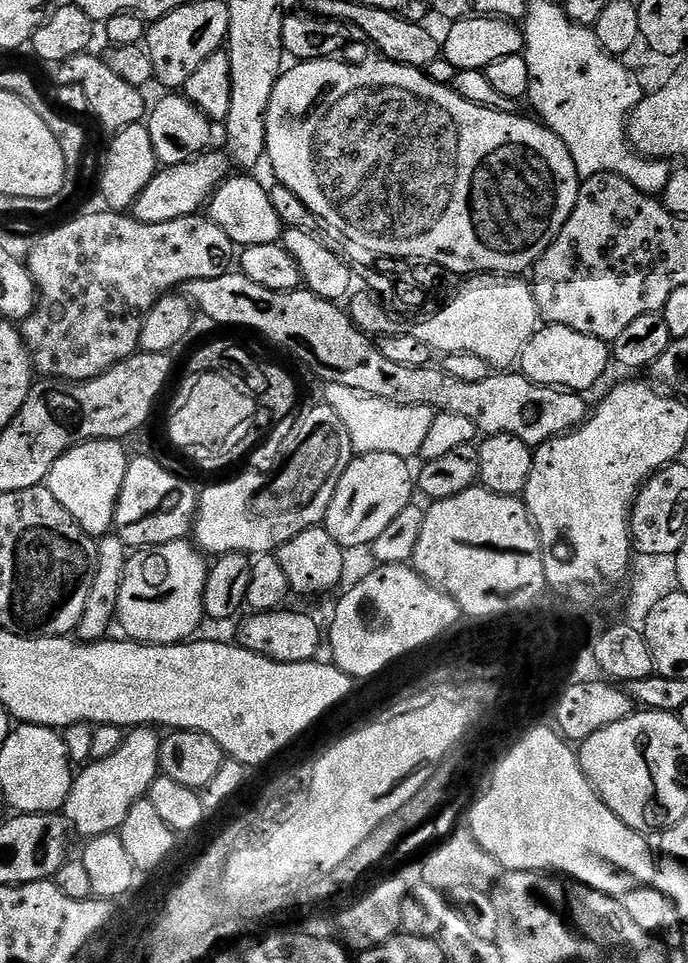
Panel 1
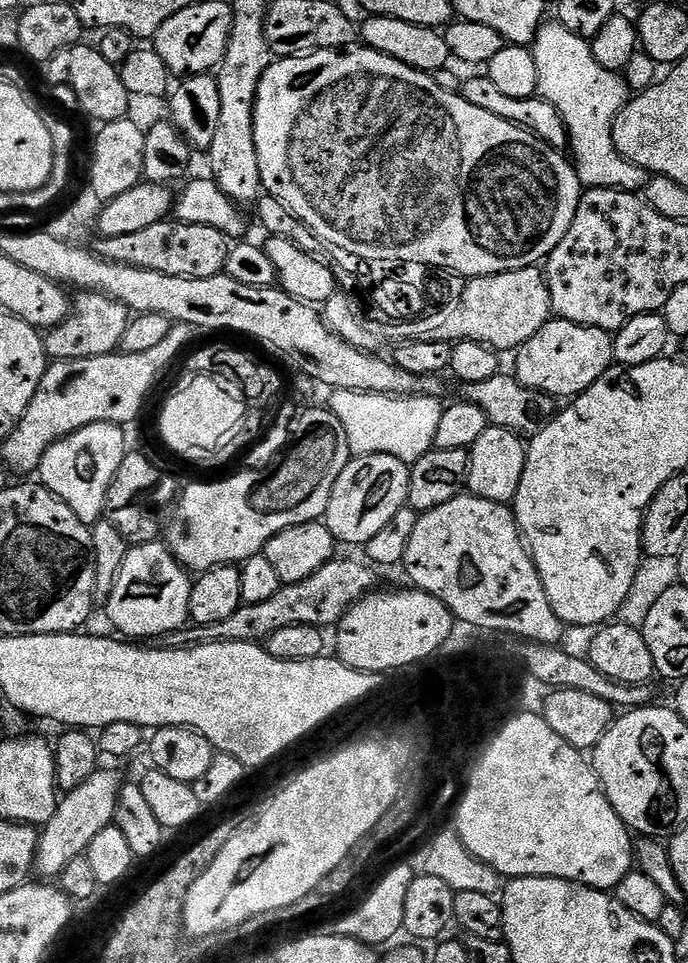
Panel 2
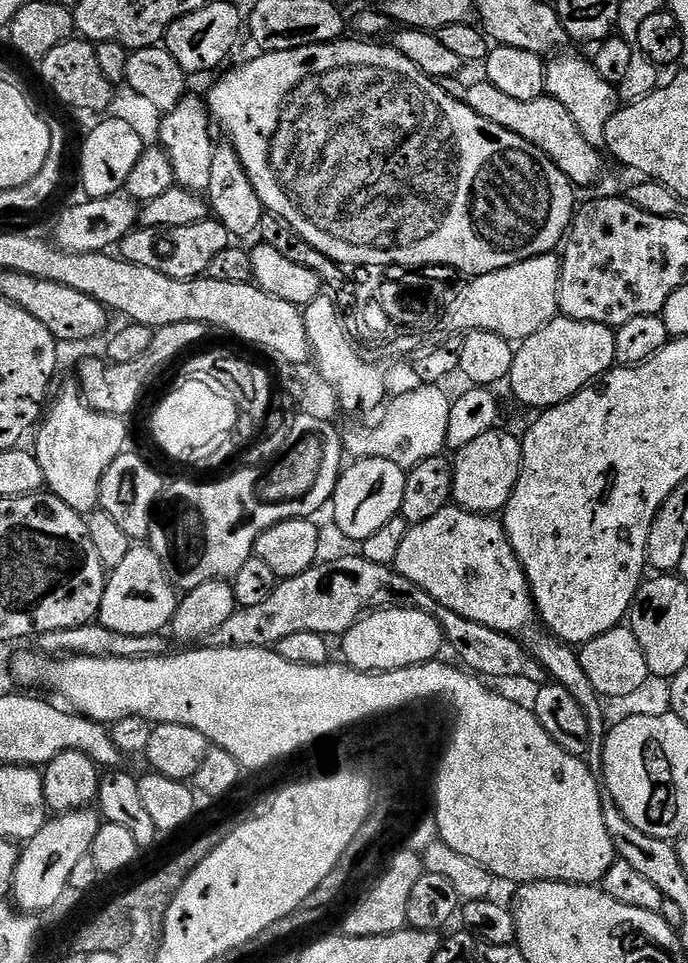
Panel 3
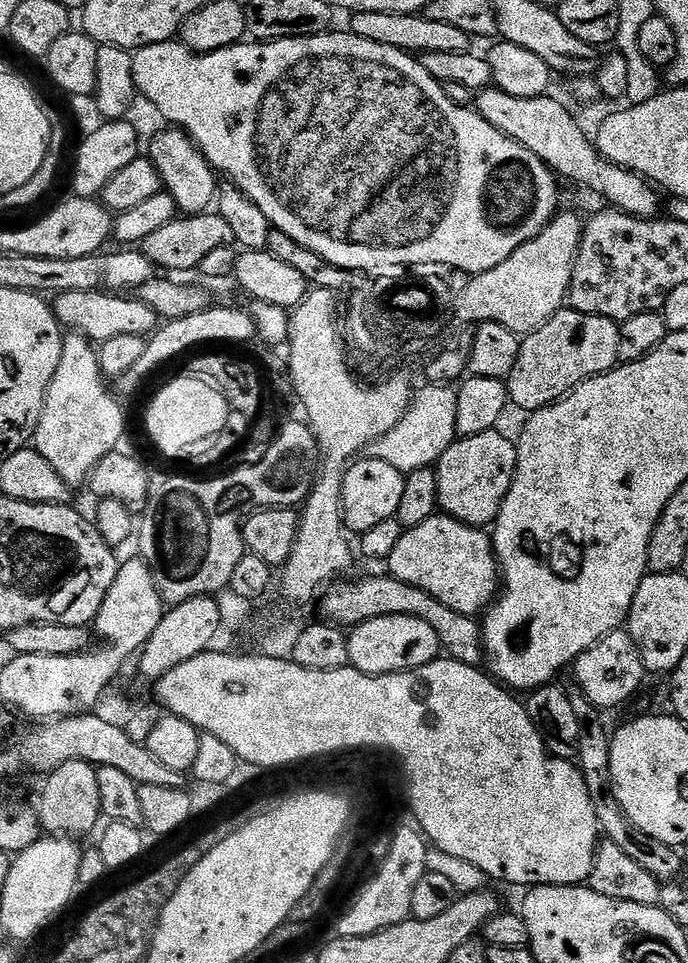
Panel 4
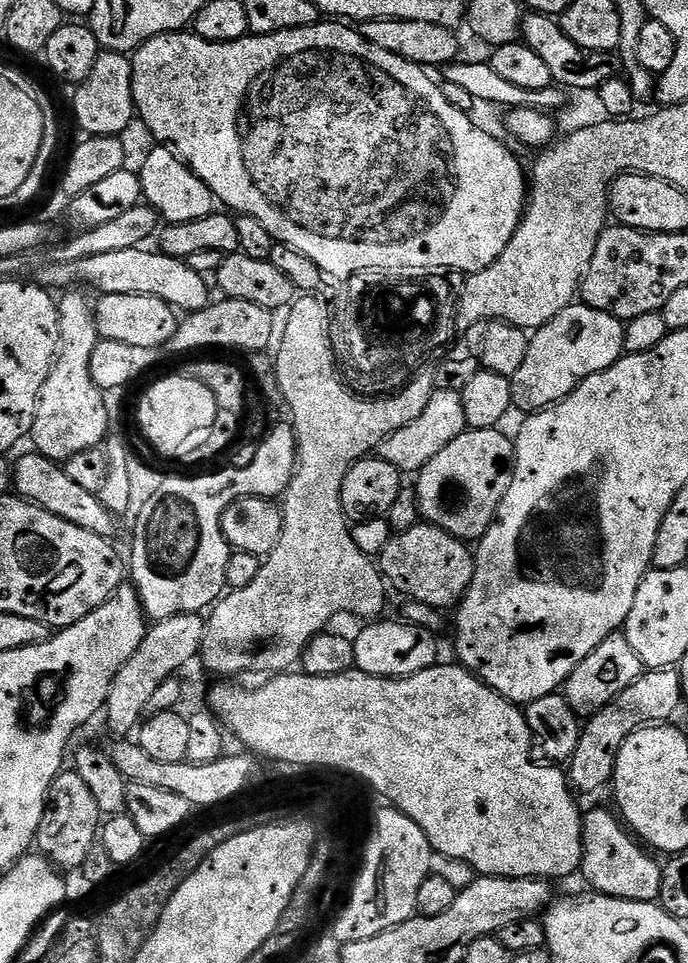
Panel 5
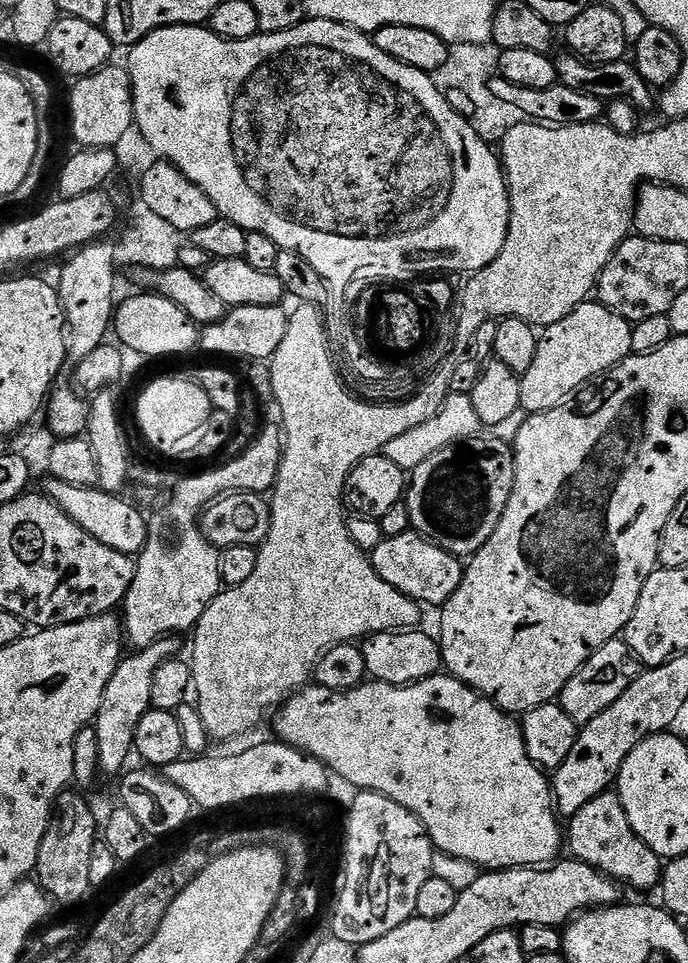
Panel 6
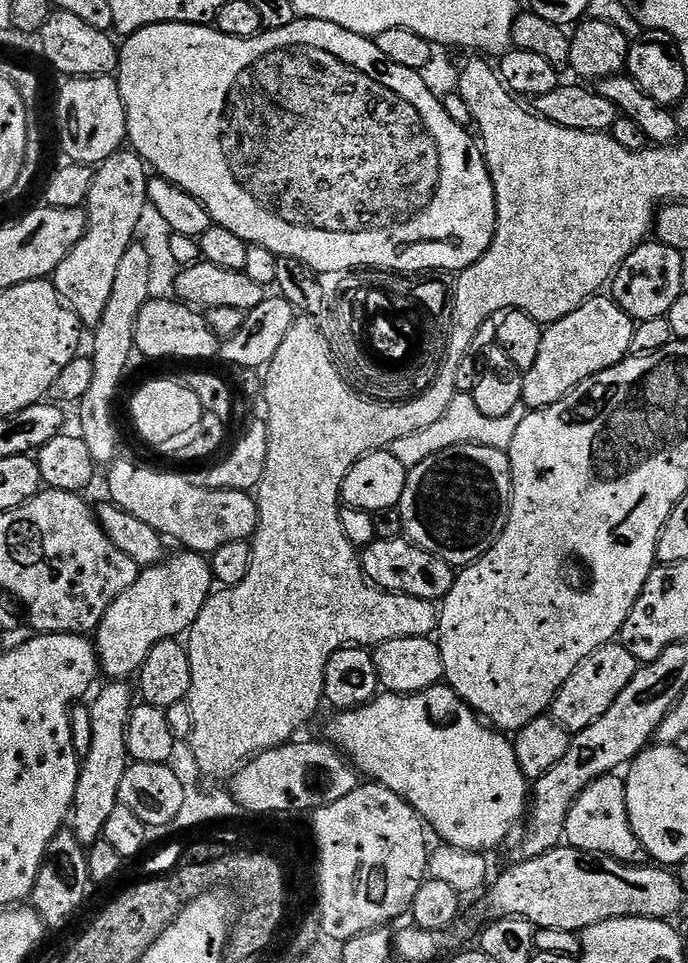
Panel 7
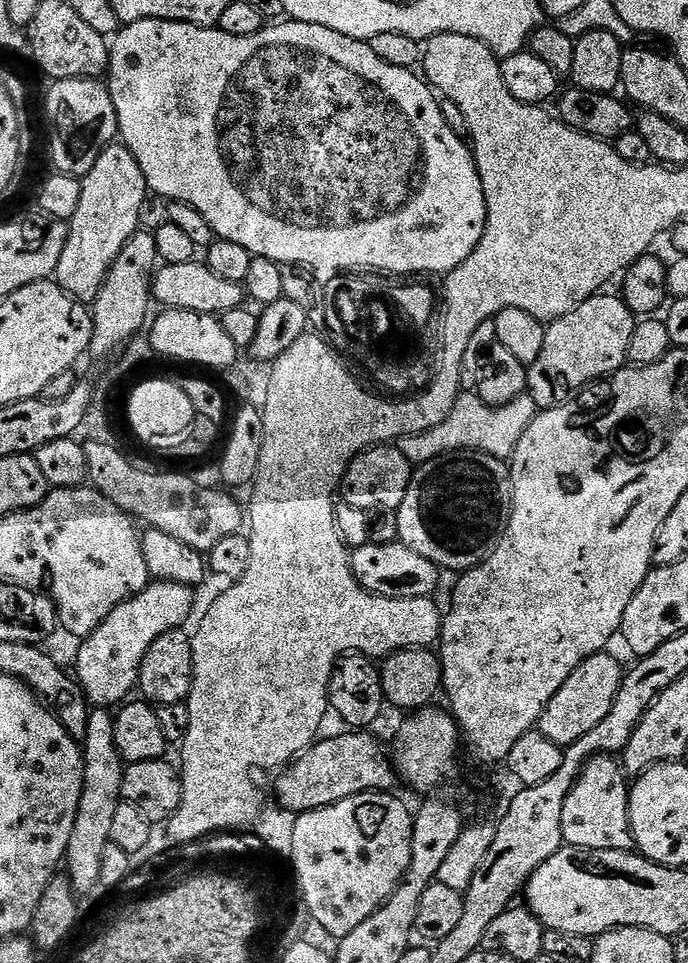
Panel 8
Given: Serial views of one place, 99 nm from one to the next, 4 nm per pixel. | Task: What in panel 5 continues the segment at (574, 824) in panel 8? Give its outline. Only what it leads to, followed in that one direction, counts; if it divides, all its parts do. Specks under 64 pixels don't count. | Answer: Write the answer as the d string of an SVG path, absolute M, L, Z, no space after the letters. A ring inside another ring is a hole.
M592 808L583 813L582 816L582 846L584 847L584 853L580 859L580 866L578 869L579 875L584 875L584 880L588 883L587 887L591 891L598 892L602 896L609 896L610 898L622 898L623 900L629 900L630 902L646 902L651 904L659 901L660 891L662 890L662 864L661 861L656 861L657 857L653 855L651 851L629 829L626 827L623 819L615 811L607 812L604 808Z

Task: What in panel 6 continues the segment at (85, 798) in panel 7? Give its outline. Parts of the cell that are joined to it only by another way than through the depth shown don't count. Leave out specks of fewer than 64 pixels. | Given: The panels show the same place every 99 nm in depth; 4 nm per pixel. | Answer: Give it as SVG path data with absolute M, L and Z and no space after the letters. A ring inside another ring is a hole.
M161 638L150 646L133 651L133 656L125 655L114 670L110 682L106 682L106 690L102 694L102 706L98 710L94 727L98 734L98 762L100 771L105 777L115 777L125 771L124 763L128 755L133 755L136 743L134 734L138 730L138 722L152 708L150 702L150 686L154 683L154 670L162 666L162 662L173 659L177 655L175 639Z

